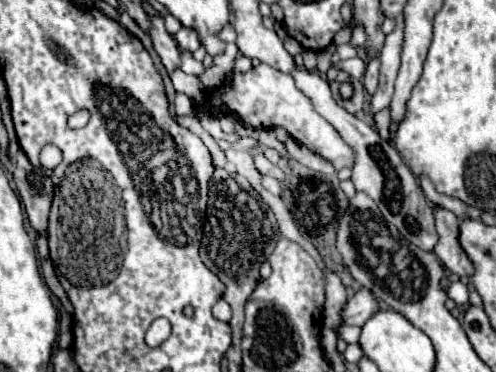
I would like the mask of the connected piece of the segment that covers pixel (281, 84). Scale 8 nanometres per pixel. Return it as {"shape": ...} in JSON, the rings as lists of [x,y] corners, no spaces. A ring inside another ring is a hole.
{"shape":[[[264,63],[252,67],[248,73],[230,73],[230,81],[226,85],[222,85],[220,89],[212,89],[212,93],[206,95],[204,105],[208,111],[214,111],[212,103],[228,105],[234,115],[238,115],[252,127],[284,127],[300,145],[308,147],[314,155],[330,161],[336,171],[340,171],[342,167],[354,167],[354,151],[342,141],[338,131],[322,115],[316,113],[312,101],[296,87],[292,75],[288,73],[276,71],[274,67]]]}

